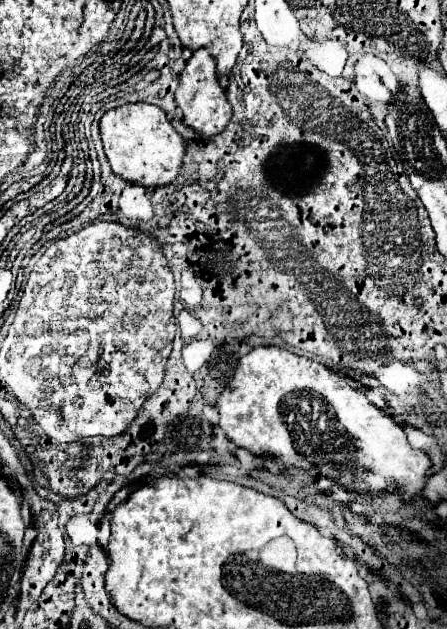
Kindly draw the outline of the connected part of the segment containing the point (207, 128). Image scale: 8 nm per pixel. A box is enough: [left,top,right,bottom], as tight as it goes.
[175,49,231,137]

